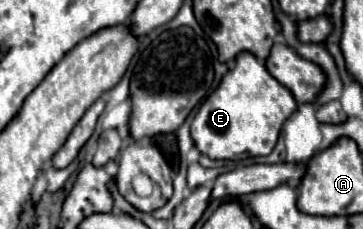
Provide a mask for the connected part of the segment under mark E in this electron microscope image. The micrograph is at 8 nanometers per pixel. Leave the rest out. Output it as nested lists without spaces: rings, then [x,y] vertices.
[[[240,53],[236,57],[236,63],[232,65],[232,69],[224,75],[222,83],[218,85],[218,89],[200,105],[194,121],[192,121],[192,141],[196,145],[196,149],[202,155],[208,155],[210,159],[230,159],[230,161],[238,161],[244,157],[258,157],[258,155],[270,155],[280,129],[284,125],[284,121],[298,109],[296,99],[292,97],[292,93],[280,85],[266,69],[266,65],[256,59],[252,53]]]

